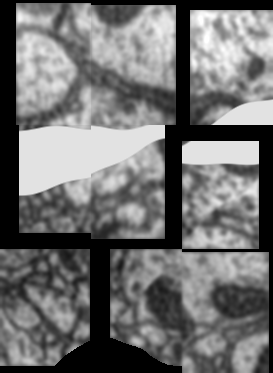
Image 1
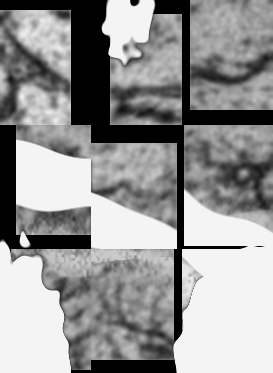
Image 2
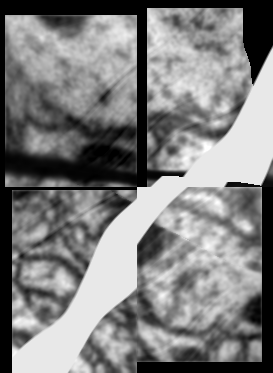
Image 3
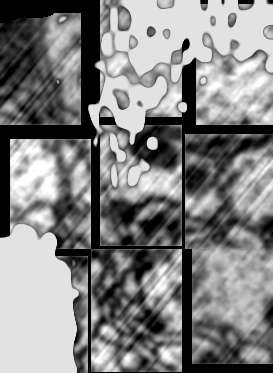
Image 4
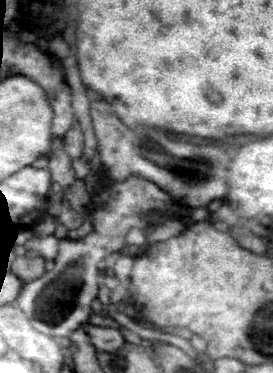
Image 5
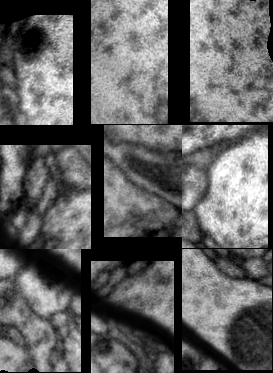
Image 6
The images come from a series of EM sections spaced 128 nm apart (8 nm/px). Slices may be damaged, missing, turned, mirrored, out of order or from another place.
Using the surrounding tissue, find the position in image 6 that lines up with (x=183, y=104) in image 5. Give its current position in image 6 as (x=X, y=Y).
(x=134, y=117)

